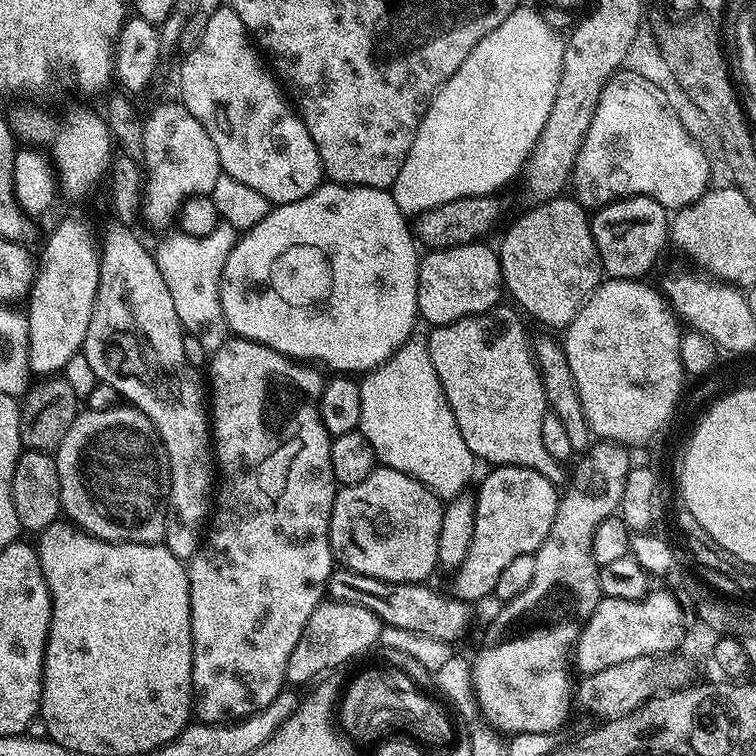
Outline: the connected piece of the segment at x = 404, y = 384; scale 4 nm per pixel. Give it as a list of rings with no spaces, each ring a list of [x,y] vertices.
[[[408,339],[386,363],[373,368],[359,381],[362,418],[358,431],[368,439],[370,446],[374,446],[376,459],[383,467],[410,474],[437,496],[451,498],[459,496],[469,487],[472,471],[478,467],[478,461],[472,455],[470,446],[466,446],[466,441],[462,439],[458,422],[454,422],[454,414],[442,390],[442,382],[438,382],[438,370],[434,370],[434,362],[430,362],[427,343],[423,339],[416,339]]]

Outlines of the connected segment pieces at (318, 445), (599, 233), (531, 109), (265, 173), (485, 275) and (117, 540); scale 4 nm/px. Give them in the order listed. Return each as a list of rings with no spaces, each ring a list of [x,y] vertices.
[[[229,338],[219,350],[211,353],[207,368],[206,380],[210,385],[210,439],[214,445],[214,460],[218,465],[219,476],[218,487],[214,492],[214,507],[210,512],[211,523],[214,522],[216,525],[209,530],[205,540],[203,537],[202,543],[197,547],[191,560],[187,561],[186,567],[190,586],[194,716],[202,724],[222,724],[253,716],[254,713],[270,706],[270,702],[274,702],[274,698],[278,698],[278,694],[285,691],[286,662],[290,662],[290,654],[294,654],[294,646],[298,646],[298,638],[302,638],[302,630],[306,630],[310,614],[314,614],[314,610],[325,599],[328,579],[334,571],[328,527],[338,485],[334,478],[334,470],[330,466],[332,437],[328,435],[318,407],[326,380],[315,372],[317,369],[311,363],[293,360],[291,356],[283,356],[278,350],[253,340]]]
[[[625,196],[595,209],[590,220],[600,267],[613,280],[640,280],[656,264],[670,240],[670,212],[652,196]]]
[[[521,6],[470,50],[470,58],[458,66],[456,73],[432,97],[416,129],[410,154],[406,154],[406,162],[402,162],[402,170],[398,170],[398,178],[392,183],[394,202],[405,214],[419,214],[435,204],[467,196],[491,196],[499,193],[503,184],[521,175],[528,155],[542,134],[542,126],[546,126],[546,118],[550,118],[550,106],[554,106],[564,53],[564,40],[556,36],[559,35],[539,11]]]
[[[221,6],[210,22],[206,22],[206,30],[189,52],[192,53],[180,64],[179,99],[184,108],[190,110],[198,122],[202,122],[206,134],[210,134],[210,142],[214,142],[218,150],[223,175],[238,178],[238,182],[258,190],[258,194],[262,194],[262,198],[266,198],[272,206],[298,202],[320,187],[322,169],[318,150],[235,10],[230,6]]]
[[[477,242],[466,246],[432,250],[427,255],[420,261],[420,273],[418,274],[418,316],[421,321],[429,320],[429,325],[432,326],[449,324],[467,316],[491,312],[501,303],[499,302],[500,288],[502,292],[500,257],[495,247],[487,248],[484,242]]]
[[[117,406],[106,410],[77,411],[74,422],[70,422],[70,430],[66,430],[66,438],[57,446],[54,459],[58,466],[58,482],[60,483],[60,506],[63,515],[77,528],[97,536],[100,540],[112,540],[115,544],[158,544],[163,541],[170,523],[170,462],[166,458],[166,446],[162,446],[162,438],[156,428],[137,408]]]

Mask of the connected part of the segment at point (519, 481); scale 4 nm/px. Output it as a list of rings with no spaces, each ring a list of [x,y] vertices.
[[[496,466],[492,472],[480,484],[480,492],[475,493],[476,517],[474,518],[474,534],[470,542],[470,550],[466,550],[466,556],[462,558],[460,565],[454,569],[456,576],[452,580],[451,591],[457,600],[477,602],[483,596],[491,597],[496,591],[498,578],[502,578],[502,570],[514,562],[519,556],[531,556],[542,546],[546,534],[550,532],[550,526],[554,522],[556,502],[558,499],[557,485],[551,484],[542,474],[538,474],[532,468],[509,468]]]

